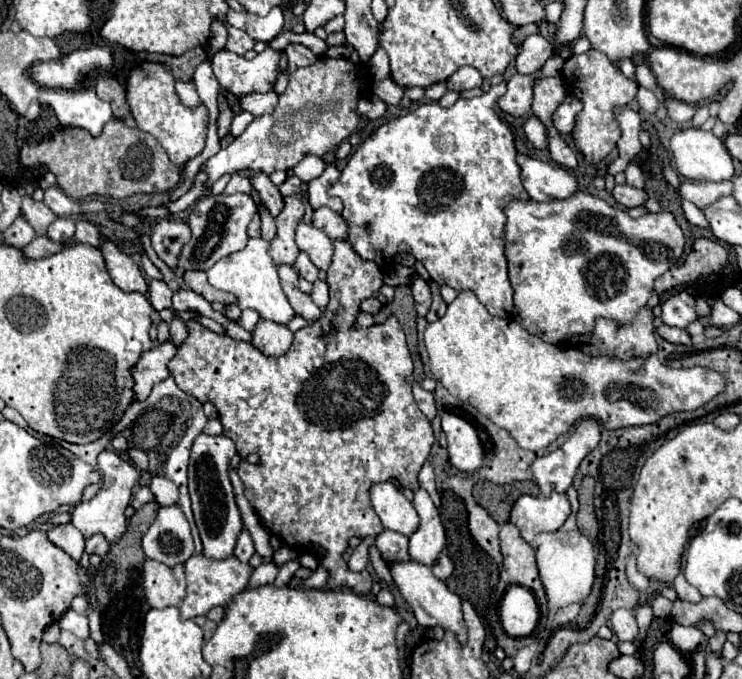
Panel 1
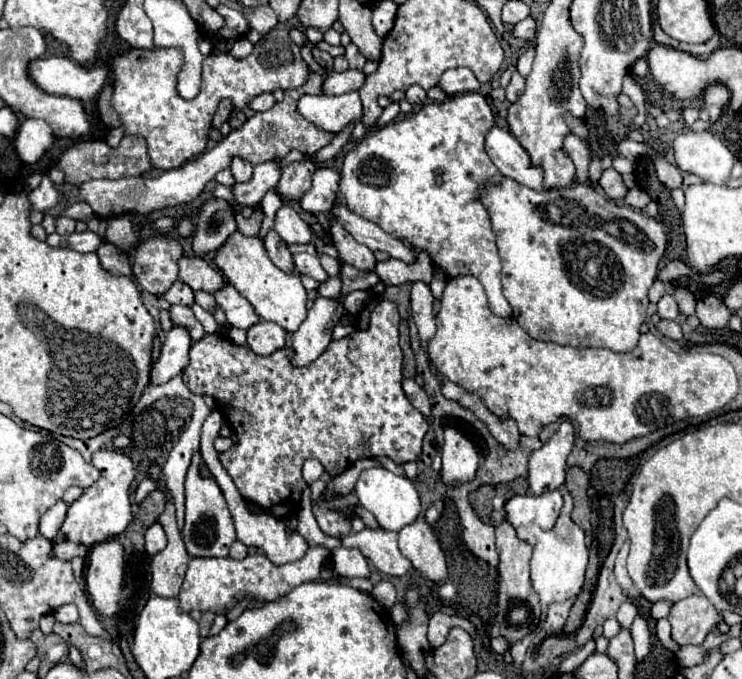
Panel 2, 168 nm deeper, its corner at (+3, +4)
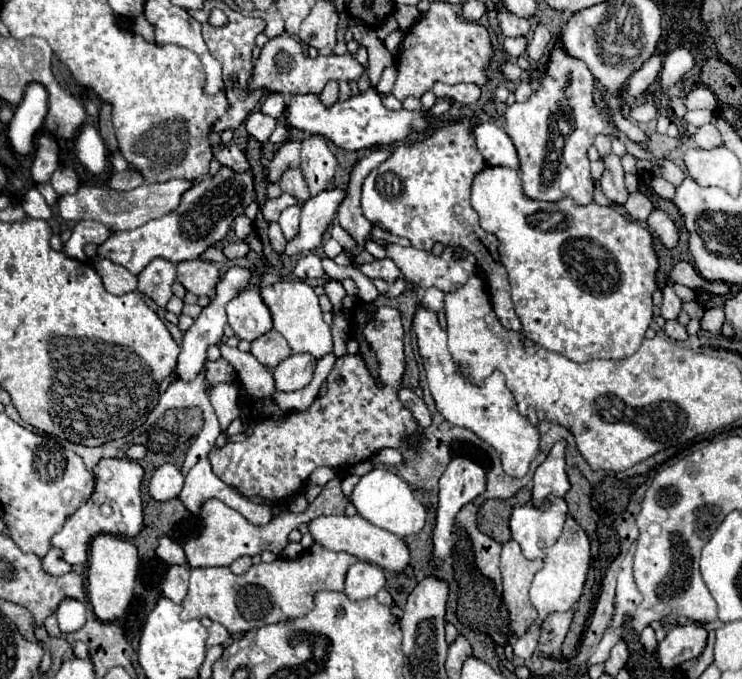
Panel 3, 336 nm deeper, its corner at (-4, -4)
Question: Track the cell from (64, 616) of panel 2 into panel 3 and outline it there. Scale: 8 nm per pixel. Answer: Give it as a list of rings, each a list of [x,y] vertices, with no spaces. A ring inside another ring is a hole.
[[[64,600],[58,610],[56,610],[56,618],[58,618],[58,624],[60,624],[60,630],[64,634],[68,632],[76,632],[84,626],[86,622],[86,606],[82,602],[76,602],[76,600]]]

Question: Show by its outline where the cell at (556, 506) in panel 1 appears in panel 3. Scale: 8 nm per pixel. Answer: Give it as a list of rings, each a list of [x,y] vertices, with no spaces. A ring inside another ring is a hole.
[[[556,498],[550,508],[536,508],[534,504],[516,506],[510,516],[512,538],[520,544],[526,558],[544,558],[542,550],[536,550],[538,538],[544,544],[556,542],[562,532],[564,520],[568,514],[568,506],[562,498]]]

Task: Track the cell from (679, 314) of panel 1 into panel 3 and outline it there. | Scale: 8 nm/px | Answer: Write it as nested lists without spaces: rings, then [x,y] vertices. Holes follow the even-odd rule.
[[[670,284],[662,290],[662,294],[664,294],[664,302],[662,302],[662,316],[664,316],[666,320],[676,320],[676,318],[678,318],[678,314],[680,314],[680,310],[682,310],[682,300],[676,296],[676,292],[672,290],[672,286],[670,286]]]

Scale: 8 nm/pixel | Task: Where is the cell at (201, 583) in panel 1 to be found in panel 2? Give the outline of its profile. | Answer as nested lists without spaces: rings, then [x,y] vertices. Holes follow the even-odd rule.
[[[309,546],[305,558],[297,562],[287,562],[277,566],[269,562],[267,556],[249,554],[243,560],[233,558],[191,558],[185,580],[179,592],[179,606],[183,612],[199,610],[199,612],[213,612],[213,614],[227,614],[237,602],[245,598],[275,602],[277,598],[289,594],[295,586],[303,582],[319,580],[321,570],[331,564],[331,552],[325,546]]]

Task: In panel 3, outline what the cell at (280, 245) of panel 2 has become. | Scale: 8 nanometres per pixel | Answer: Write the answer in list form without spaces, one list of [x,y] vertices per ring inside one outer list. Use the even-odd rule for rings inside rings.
[[[270,224],[270,244],[272,244],[276,254],[282,254],[284,248],[286,248],[286,238],[284,238],[278,224]]]

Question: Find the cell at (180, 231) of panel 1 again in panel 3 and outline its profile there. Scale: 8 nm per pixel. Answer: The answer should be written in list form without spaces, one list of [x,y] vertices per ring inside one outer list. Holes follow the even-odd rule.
[[[154,258],[138,274],[138,292],[152,298],[158,306],[166,306],[172,298],[172,284],[176,282],[176,264],[164,258]]]

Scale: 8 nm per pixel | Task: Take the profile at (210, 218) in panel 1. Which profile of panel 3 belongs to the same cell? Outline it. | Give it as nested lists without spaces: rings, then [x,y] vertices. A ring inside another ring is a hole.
[[[290,140],[278,150],[274,160],[266,168],[266,180],[268,182],[278,182],[280,176],[288,168],[300,168],[300,142],[292,142]]]

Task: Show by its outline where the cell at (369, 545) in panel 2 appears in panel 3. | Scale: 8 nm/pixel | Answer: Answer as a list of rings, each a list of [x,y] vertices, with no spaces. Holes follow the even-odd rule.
[[[318,516],[316,520],[310,522],[310,534],[314,536],[314,540],[318,544],[322,544],[328,550],[348,552],[348,554],[356,556],[358,560],[366,560],[388,572],[400,574],[408,566],[410,552],[408,552],[408,546],[404,544],[404,540],[392,532],[386,532],[386,530],[370,524],[368,520],[364,520],[360,516]]]

